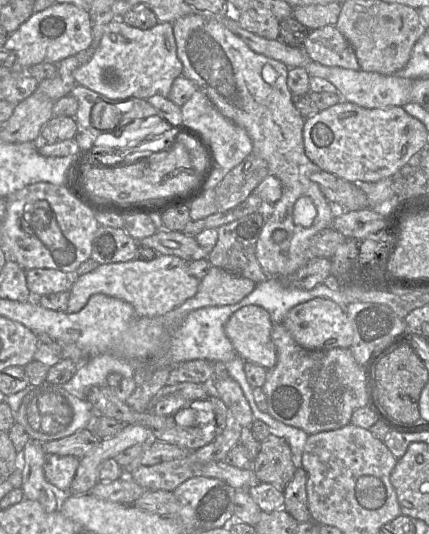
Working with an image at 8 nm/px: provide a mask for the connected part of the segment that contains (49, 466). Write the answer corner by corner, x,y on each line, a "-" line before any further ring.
47,454
43,466
45,478
60,493
69,493
79,461
75,456

